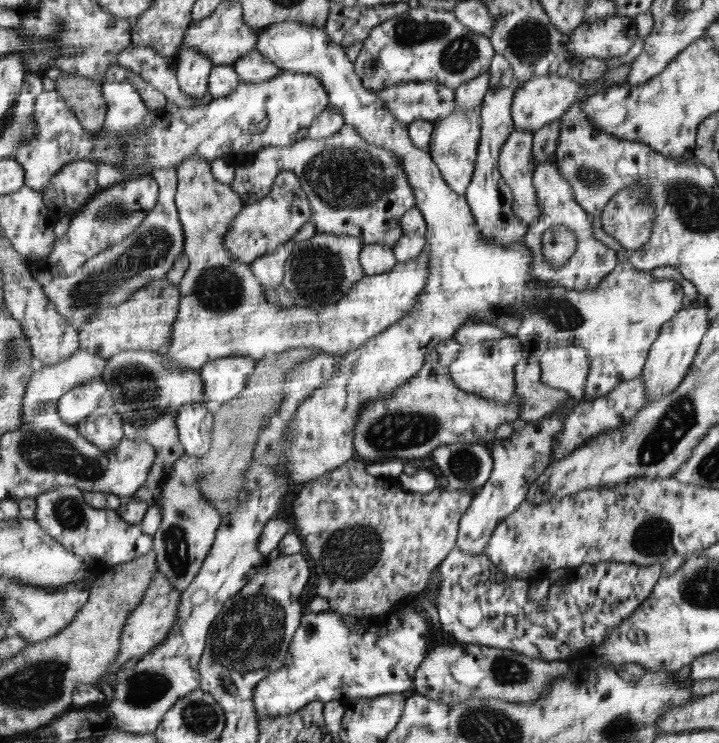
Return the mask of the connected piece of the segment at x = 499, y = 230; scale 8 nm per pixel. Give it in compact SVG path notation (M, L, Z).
M496 54L492 59L489 83L490 86L484 95L479 118L482 136L478 148L478 161L471 184L468 185L464 196L470 204L472 214L475 215L477 225L481 228L481 237L489 243L509 245L522 241L529 229L528 224L522 222L515 215L515 195L512 194L511 187L504 182L499 171L499 154L502 145L515 129L511 117L511 102L521 83L515 78L511 64L500 54Z

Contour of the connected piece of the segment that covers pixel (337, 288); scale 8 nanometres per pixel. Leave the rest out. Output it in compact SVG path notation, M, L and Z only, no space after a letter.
M317 232L310 240L295 246L281 283L296 298L298 306L321 308L335 304L366 275L360 262L363 245L362 240L356 237Z

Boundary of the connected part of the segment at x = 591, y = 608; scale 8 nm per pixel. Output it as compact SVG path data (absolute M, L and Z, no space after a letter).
M456 547L439 564L435 605L442 632L458 644L513 650L548 661L565 660L583 648L604 643L604 639L646 600L661 575L661 569L658 565L644 566L627 562L582 564L570 569L562 580L552 584L545 602L537 604L527 597L528 580L506 576L485 554L468 554Z

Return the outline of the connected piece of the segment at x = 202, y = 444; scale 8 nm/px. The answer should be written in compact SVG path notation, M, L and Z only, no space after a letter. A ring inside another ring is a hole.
M206 404L185 405L175 413L175 424L186 453L202 457L208 453L212 438L214 414Z

